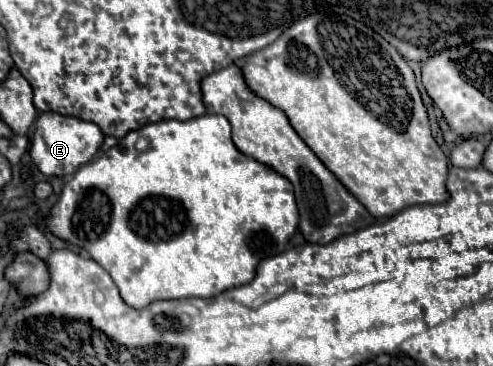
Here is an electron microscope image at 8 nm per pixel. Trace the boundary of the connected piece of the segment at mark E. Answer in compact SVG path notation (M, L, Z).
M41 112L31 136L31 158L45 176L67 176L73 174L81 164L87 164L101 150L103 138L103 132L93 122L61 116L55 112Z

